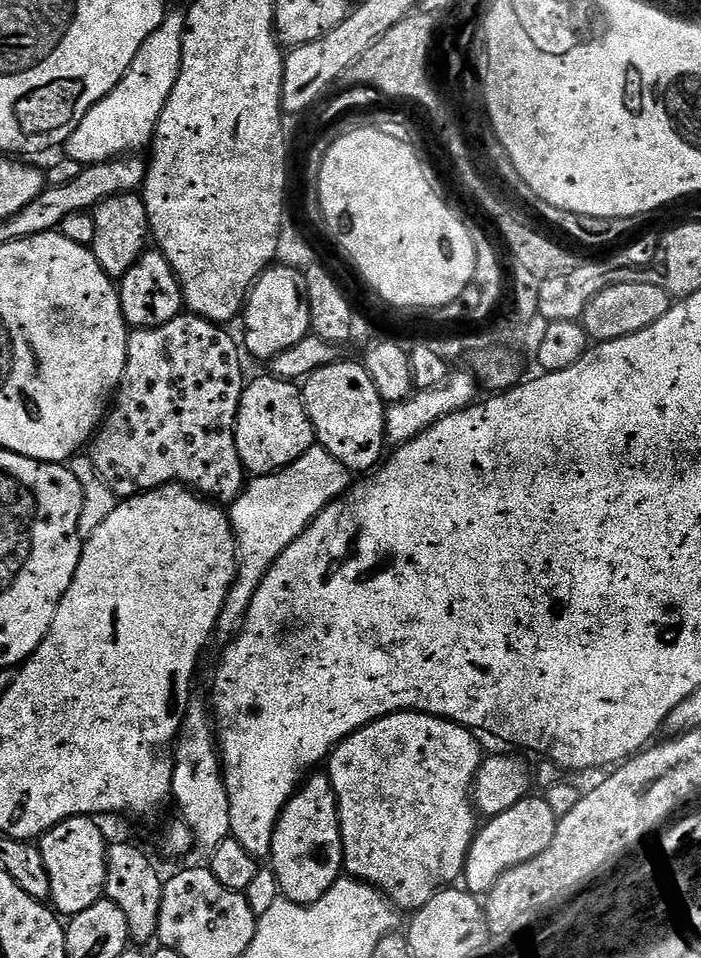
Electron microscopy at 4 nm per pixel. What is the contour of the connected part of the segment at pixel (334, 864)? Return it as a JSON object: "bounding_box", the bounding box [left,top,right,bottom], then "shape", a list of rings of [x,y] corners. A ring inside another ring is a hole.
{"bounding_box":[270,774,344,904],"shape":[[[312,774],[297,788],[276,823],[270,867],[278,878],[281,897],[295,904],[313,904],[341,879],[344,851],[334,786],[327,775]]]}

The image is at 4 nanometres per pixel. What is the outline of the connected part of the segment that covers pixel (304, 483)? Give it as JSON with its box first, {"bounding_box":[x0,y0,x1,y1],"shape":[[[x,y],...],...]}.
{"bounding_box":[215,444,352,642],"shape":[[[314,444],[310,450],[298,458],[290,466],[281,468],[277,472],[270,473],[269,476],[258,476],[249,479],[245,483],[240,497],[230,505],[230,519],[232,522],[232,532],[236,535],[236,577],[226,594],[226,606],[222,606],[222,614],[216,623],[215,639],[223,642],[235,640],[236,634],[242,630],[246,614],[250,610],[250,602],[254,594],[258,594],[258,586],[262,578],[266,578],[266,570],[274,566],[274,562],[294,542],[302,535],[309,523],[322,511],[332,500],[344,495],[352,484],[352,474],[348,468],[342,466],[340,462],[320,445]]]}

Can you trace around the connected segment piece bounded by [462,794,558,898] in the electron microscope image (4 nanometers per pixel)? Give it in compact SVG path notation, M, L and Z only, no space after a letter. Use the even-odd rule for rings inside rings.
M530 794L518 806L510 806L510 810L491 817L488 824L477 831L468 851L468 861L464 863L463 883L467 891L477 898L487 897L488 891L514 866L522 866L522 862L530 862L530 858L538 858L550 842L554 842L557 816L552 805L543 795Z

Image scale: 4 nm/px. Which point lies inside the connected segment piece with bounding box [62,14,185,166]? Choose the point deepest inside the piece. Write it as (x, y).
(118, 125)

